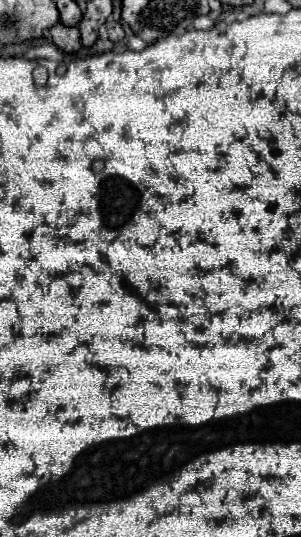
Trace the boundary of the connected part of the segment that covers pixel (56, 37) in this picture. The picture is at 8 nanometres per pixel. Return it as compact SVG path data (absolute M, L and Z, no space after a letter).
M56 24L52 30L52 42L64 50L66 54L76 54L80 48L82 48L82 42L80 42L80 32L78 28L68 28L64 24Z

